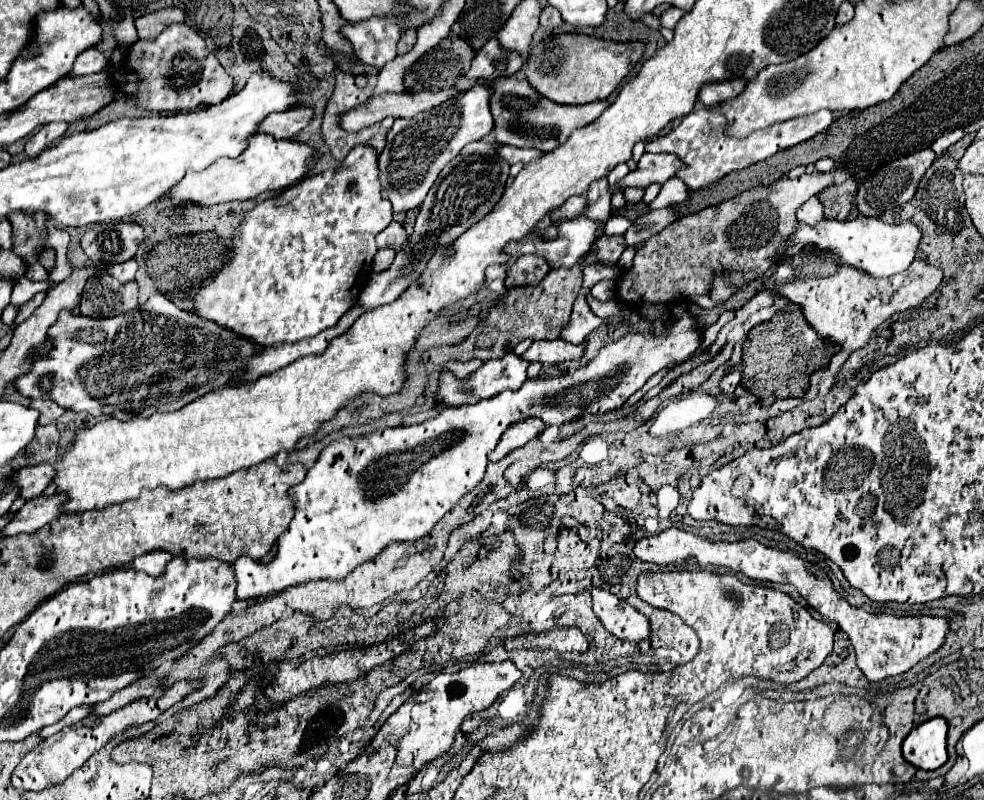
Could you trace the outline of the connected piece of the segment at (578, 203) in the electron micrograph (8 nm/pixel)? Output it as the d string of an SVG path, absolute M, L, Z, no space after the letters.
M570 197L558 211L550 211L552 221L564 221L564 219L576 219L584 211L584 201L586 197Z

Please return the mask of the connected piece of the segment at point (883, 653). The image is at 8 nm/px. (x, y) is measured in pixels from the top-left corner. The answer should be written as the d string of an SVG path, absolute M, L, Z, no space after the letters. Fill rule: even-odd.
M668 527L658 535L650 535L640 539L634 549L638 553L638 559L645 562L653 562L659 565L670 565L670 563L684 563L686 559L698 563L700 567L730 567L732 571L740 571L750 579L758 581L770 581L770 583L790 583L794 585L800 595L826 619L834 619L840 629L850 637L854 649L856 649L856 663L866 675L868 681L882 681L892 675L906 673L916 663L920 663L924 657L938 651L946 635L950 631L950 623L944 617L894 617L894 615L872 615L864 609L852 607L832 585L830 577L824 573L824 569L816 563L810 563L802 557L796 557L792 553L772 549L762 545L754 539L742 539L734 543L724 541L710 541L706 537Z

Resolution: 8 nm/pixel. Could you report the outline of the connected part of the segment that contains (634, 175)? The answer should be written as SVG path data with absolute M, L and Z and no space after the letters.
M644 153L638 161L638 169L630 171L616 187L610 187L610 193L624 191L626 187L646 189L652 183L664 185L676 175L678 167L682 167L682 163L678 163L678 157L670 153Z

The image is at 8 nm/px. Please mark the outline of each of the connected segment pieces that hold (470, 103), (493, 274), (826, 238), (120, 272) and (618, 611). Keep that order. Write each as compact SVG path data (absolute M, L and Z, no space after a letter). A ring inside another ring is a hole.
M476 83L460 97L442 103L428 113L418 113L412 119L394 121L386 135L386 147L378 157L382 195L390 199L394 213L418 207L446 163L450 163L450 159L454 159L464 149L464 145L478 141L492 131L494 121L488 107L490 91L492 89L488 85Z
M493 264L487 267L485 271L485 281L484 284L489 286L494 279L500 279L500 281L504 281L506 279L507 270L509 264Z
M862 215L852 221L824 219L812 227L798 221L794 231L790 233L790 239L786 239L786 243L782 243L782 247L776 251L776 261L782 259L784 255L792 255L810 245L814 249L818 247L818 251L838 255L840 263L846 263L858 271L866 271L872 277L890 277L910 267L910 263L918 255L920 239L922 239L922 229L912 221L888 225L878 217L862 217Z
M130 259L130 261L126 261L126 263L110 265L110 267L108 267L108 273L110 273L114 279L118 279L120 283L128 283L128 281L134 279L136 269L138 269L138 263L136 263L134 259Z
M594 587L592 591L594 613L602 621L602 625L624 641L636 641L650 637L650 623L644 615L640 615L628 601L614 599L614 595L606 589Z

